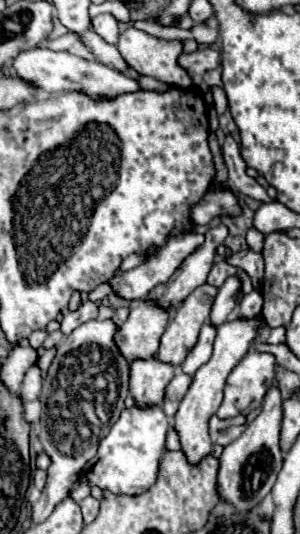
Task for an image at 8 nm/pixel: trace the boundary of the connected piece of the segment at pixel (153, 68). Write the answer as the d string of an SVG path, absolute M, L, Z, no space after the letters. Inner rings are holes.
M130 26L128 30L124 30L120 34L120 40L116 44L116 48L120 50L122 58L140 74L144 76L152 76L156 80L168 82L172 86L180 86L180 88L190 88L192 80L188 78L188 74L178 66L178 56L182 52L182 42L180 40L164 40L164 38L156 38L146 34L144 30L138 30L134 26Z

